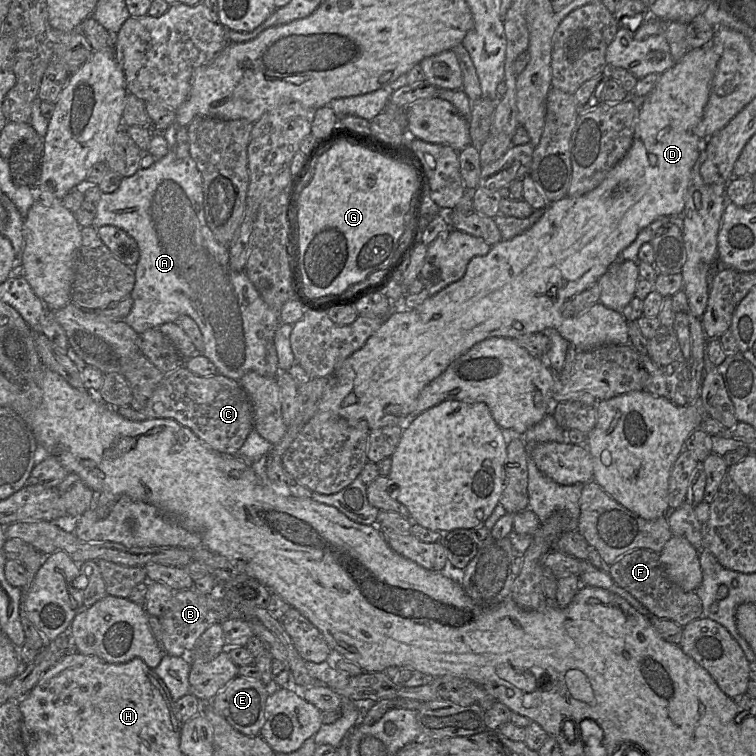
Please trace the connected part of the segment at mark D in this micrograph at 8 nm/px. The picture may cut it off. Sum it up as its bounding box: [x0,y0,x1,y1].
[318,43,719,430]

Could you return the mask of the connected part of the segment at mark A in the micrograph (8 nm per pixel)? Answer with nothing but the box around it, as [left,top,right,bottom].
[92,124,295,381]

